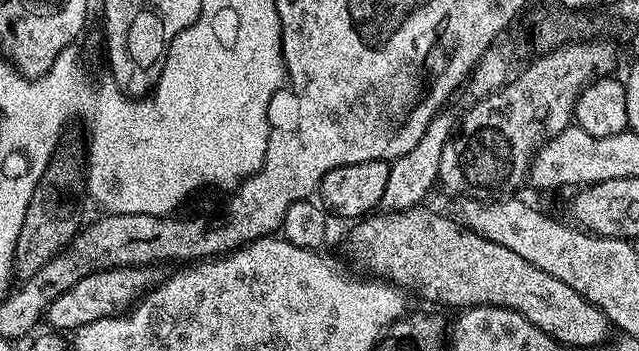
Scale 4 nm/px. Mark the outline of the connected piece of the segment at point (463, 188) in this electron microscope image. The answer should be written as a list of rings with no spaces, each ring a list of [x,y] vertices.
[[[591,38],[575,40],[562,44],[538,54],[538,57],[523,70],[506,81],[503,88],[483,100],[471,103],[466,117],[461,117],[452,138],[444,146],[444,154],[440,154],[440,170],[438,184],[446,192],[457,198],[471,200],[500,200],[509,197],[523,183],[527,183],[530,165],[534,162],[534,153],[547,138],[554,136],[564,128],[571,127],[574,115],[574,103],[578,95],[594,80],[606,78],[618,64],[618,48],[607,38]]]

